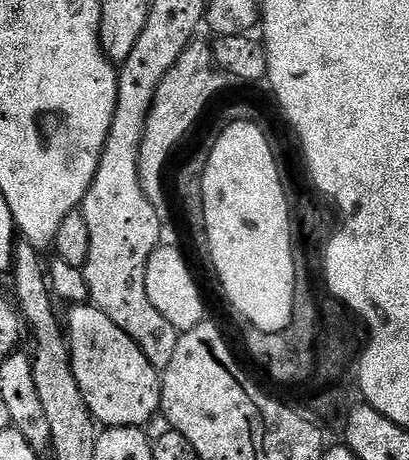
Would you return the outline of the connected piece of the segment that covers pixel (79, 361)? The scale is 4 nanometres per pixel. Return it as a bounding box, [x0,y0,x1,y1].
[67,303,161,428]

